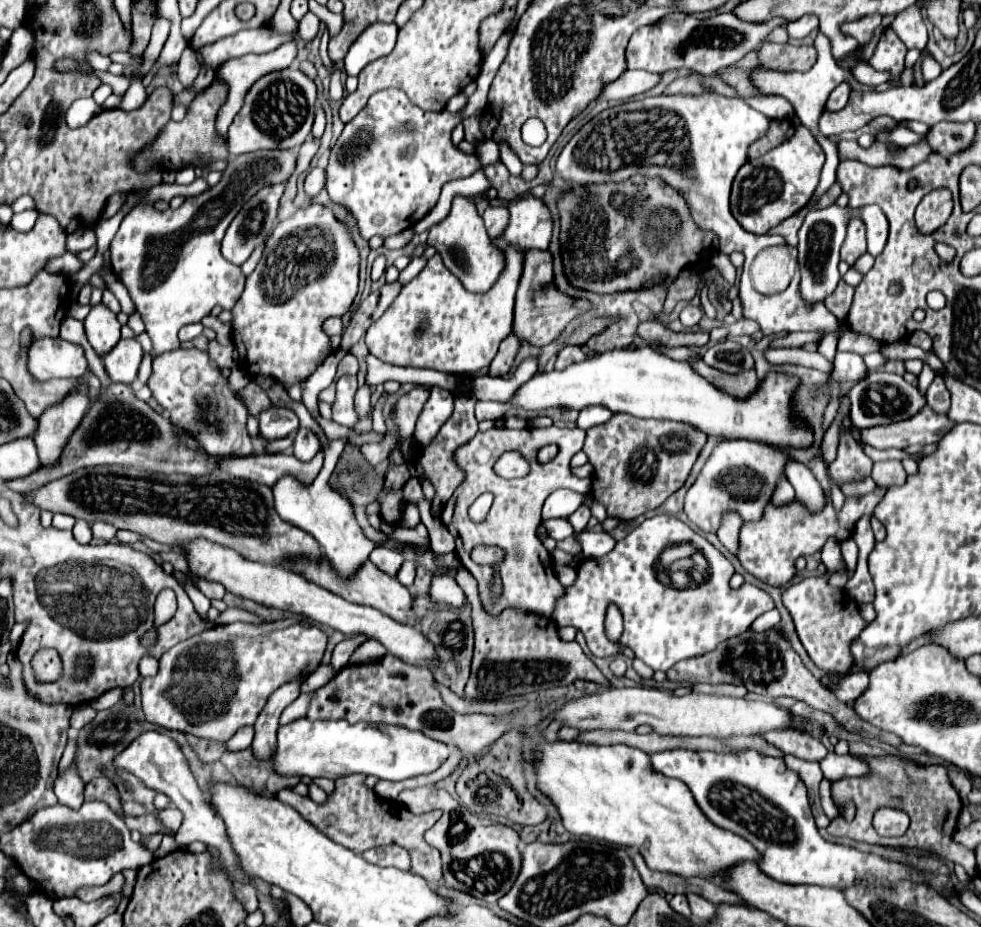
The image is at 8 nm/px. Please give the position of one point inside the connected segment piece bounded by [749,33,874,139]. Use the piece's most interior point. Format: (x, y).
(807, 91)

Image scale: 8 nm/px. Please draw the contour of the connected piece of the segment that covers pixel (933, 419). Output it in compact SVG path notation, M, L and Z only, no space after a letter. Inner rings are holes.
M923 407L915 417L903 423L879 425L871 429L859 431L861 445L869 445L875 449L905 449L909 445L929 445L937 443L945 433L955 427L947 415L931 411L931 407Z

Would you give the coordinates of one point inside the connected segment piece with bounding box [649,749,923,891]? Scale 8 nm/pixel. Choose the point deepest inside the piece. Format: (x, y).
(754, 795)

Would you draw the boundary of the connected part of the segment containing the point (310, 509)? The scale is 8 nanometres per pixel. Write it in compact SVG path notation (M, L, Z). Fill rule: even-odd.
M345 439L329 441L329 449L325 451L325 465L323 465L319 477L313 481L313 485L303 487L295 477L285 475L285 479L279 479L277 485L273 487L273 495L275 495L275 511L279 513L279 517L301 527L309 535L313 535L319 541L325 557L329 557L329 561L333 563L333 569L341 577L351 577L377 545L373 541L369 541L363 535L363 531L359 529L349 501L343 499L337 491L333 491L327 483L345 445L347 445Z

